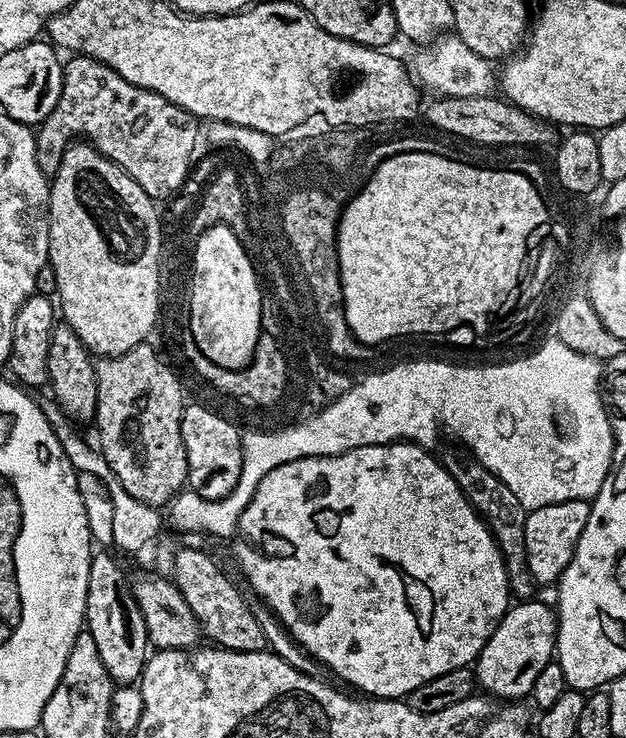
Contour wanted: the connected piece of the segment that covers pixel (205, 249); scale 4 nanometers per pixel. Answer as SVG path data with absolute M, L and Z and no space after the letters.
M216 228L200 241L199 252L190 256L190 330L198 350L210 362L237 370L252 351L256 337L257 293L252 272L231 232Z

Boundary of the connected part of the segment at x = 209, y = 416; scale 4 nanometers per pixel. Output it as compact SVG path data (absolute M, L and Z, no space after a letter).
M203 402L185 403L180 425L188 463L187 487L203 500L221 500L230 494L230 490L234 490L242 474L242 435L236 431L235 424L227 415L219 414L217 409L208 407Z

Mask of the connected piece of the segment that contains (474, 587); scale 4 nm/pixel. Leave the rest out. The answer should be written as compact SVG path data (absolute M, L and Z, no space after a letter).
M393 442L390 444L375 444L374 446L358 446L355 452L344 452L338 458L305 458L303 460L295 460L294 462L286 462L282 468L270 470L268 476L260 479L260 490L254 494L254 498L246 506L244 515L240 517L234 533L234 541L236 540L236 564L240 567L240 572L244 575L245 582L256 591L257 598L268 607L265 609L279 620L281 626L299 642L300 647L308 655L316 659L317 664L323 666L327 671L329 668L338 679L345 680L348 684L353 684L357 688L357 690L355 689L357 693L363 694L368 698L398 700L410 694L418 686L422 686L423 683L438 678L439 675L449 674L450 671L475 665L476 659L480 656L482 646L486 646L490 634L494 634L498 622L508 613L510 607L507 566L504 564L504 556L500 552L500 548L496 545L491 531L486 530L484 519L479 516L475 508L469 505L466 494L461 492L458 485L453 481L452 473L444 467L443 463L437 457L435 460L428 452L431 451L422 450L419 444Z

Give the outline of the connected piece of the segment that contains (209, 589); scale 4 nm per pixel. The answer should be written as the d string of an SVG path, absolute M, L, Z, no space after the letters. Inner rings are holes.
M184 548L174 556L174 583L200 623L200 631L209 641L221 648L235 652L265 651L266 641L262 634L260 616L252 613L244 596L232 585L232 580L207 556L196 548Z

